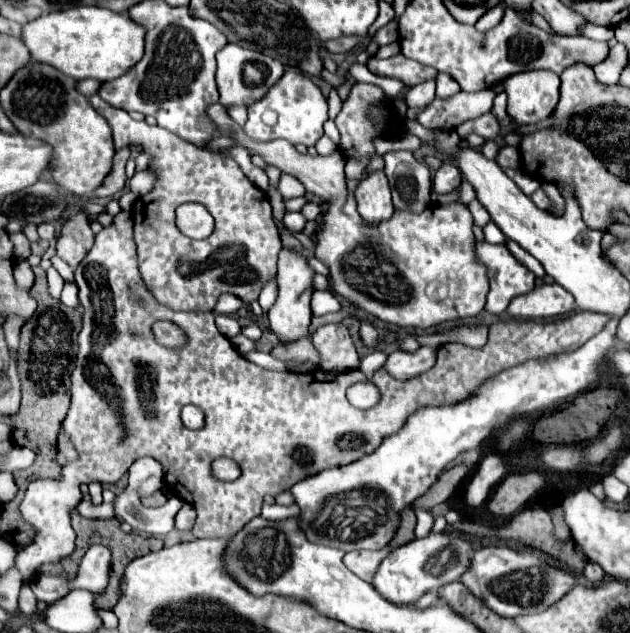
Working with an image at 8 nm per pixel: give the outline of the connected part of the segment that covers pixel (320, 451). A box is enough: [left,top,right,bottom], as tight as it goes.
[16,212,610,582]

